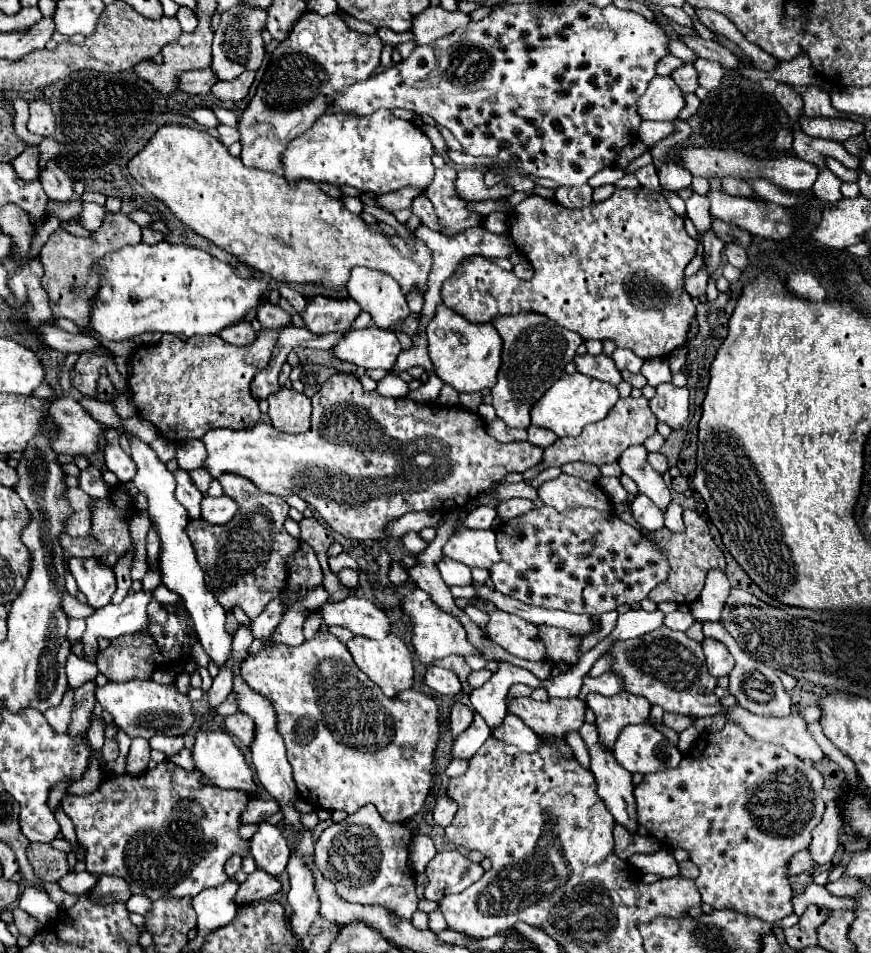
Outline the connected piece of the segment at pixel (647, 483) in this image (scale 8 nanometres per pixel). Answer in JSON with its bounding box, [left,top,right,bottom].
[619,446,671,512]

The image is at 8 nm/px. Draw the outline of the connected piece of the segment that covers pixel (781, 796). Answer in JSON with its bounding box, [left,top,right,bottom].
[633,722,825,922]

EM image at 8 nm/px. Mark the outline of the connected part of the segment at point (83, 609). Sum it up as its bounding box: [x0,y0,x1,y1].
[63,592,93,618]

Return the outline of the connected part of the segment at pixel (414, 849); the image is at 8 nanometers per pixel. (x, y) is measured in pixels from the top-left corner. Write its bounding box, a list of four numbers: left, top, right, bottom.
[409,834,435,874]

